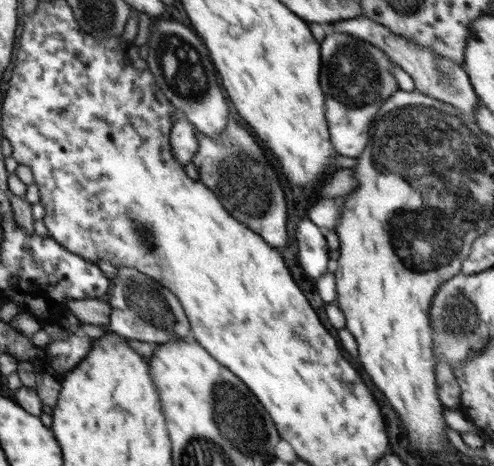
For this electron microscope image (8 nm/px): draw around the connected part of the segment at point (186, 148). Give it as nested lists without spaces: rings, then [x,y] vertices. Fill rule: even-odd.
[[[179,116],[173,123],[170,135],[170,146],[173,155],[183,166],[192,161],[198,150],[198,131],[184,116]]]

